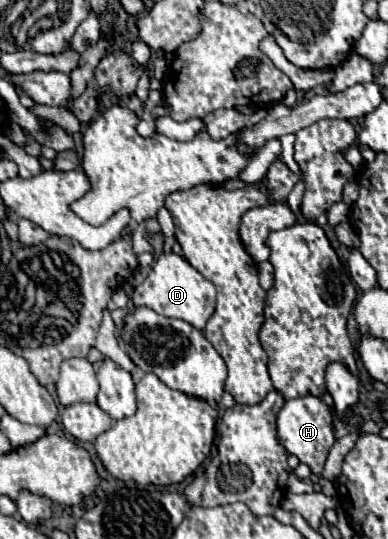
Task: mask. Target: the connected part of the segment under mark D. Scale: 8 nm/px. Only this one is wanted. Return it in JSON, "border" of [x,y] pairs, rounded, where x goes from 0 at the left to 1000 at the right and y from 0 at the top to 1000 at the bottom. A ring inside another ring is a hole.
{"border":[[[441,468],[441,471],[415,471],[399,482],[384,512],[369,519],[369,527],[358,527],[343,538],[343,564],[379,568],[430,590],[477,594],[497,609],[523,612],[528,597],[549,586],[549,575],[559,568],[559,538],[497,494],[487,494],[487,486],[477,479]]]}

